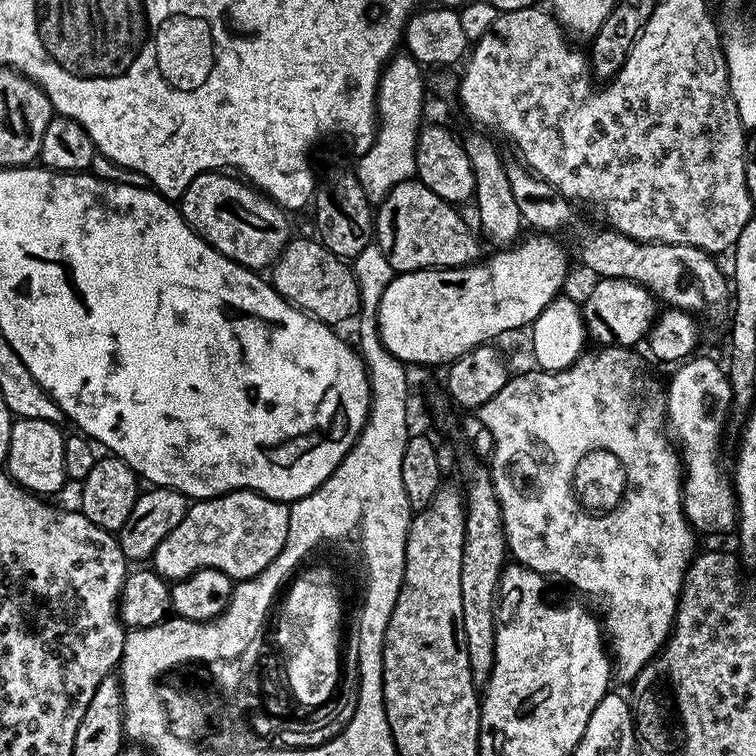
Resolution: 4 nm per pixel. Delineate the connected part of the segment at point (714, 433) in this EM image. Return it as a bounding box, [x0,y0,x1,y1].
[666,357,737,532]

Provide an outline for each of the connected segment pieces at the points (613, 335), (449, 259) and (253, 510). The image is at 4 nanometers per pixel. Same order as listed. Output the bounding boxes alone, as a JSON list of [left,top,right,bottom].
[[582,278,658,348],[374,178,481,273],[151,490,288,582]]

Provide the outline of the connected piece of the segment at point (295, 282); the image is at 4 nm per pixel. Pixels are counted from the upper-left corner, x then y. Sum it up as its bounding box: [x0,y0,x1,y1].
[270,237,361,326]

